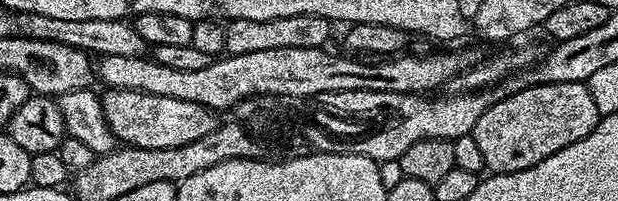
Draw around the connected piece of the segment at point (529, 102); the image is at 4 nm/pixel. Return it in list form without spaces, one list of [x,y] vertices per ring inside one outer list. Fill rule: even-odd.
[[[544,83],[495,101],[476,119],[473,136],[491,174],[524,171],[564,147],[572,147],[598,125],[600,114],[586,83]]]

